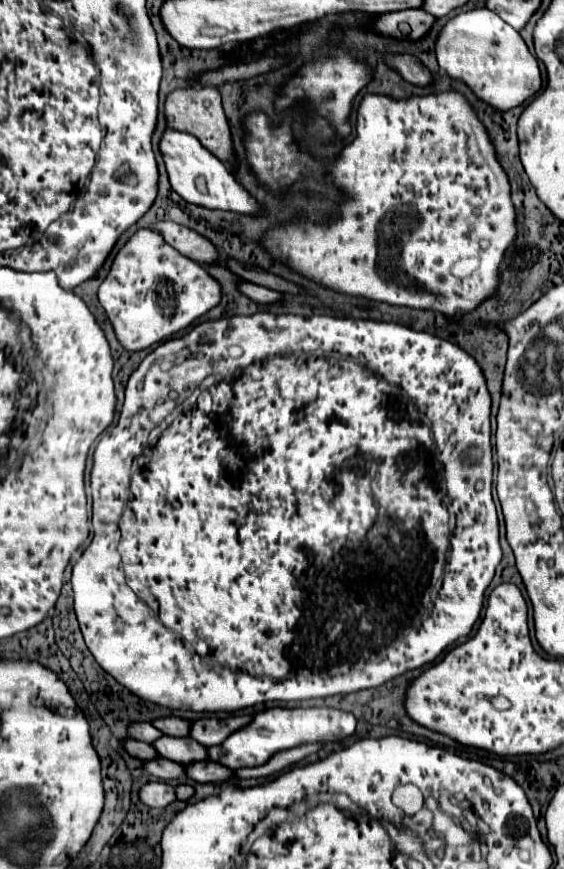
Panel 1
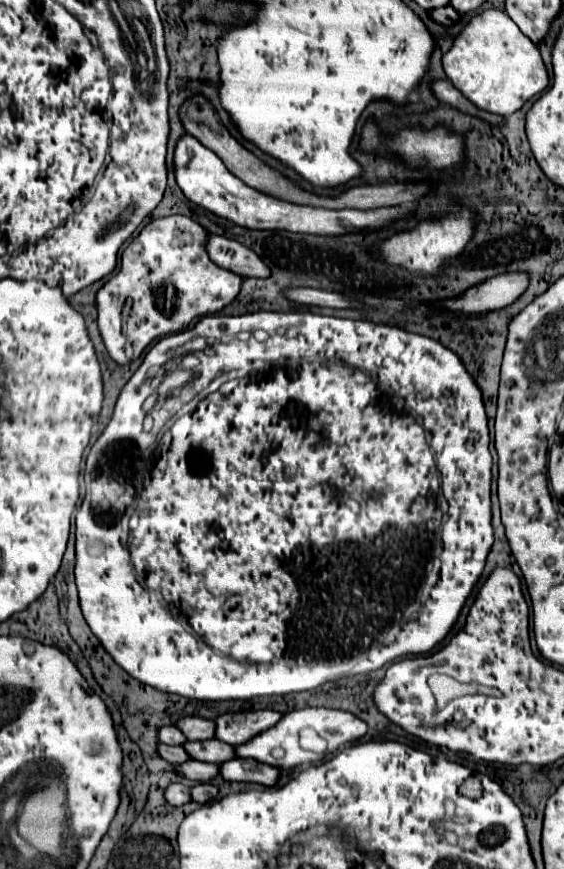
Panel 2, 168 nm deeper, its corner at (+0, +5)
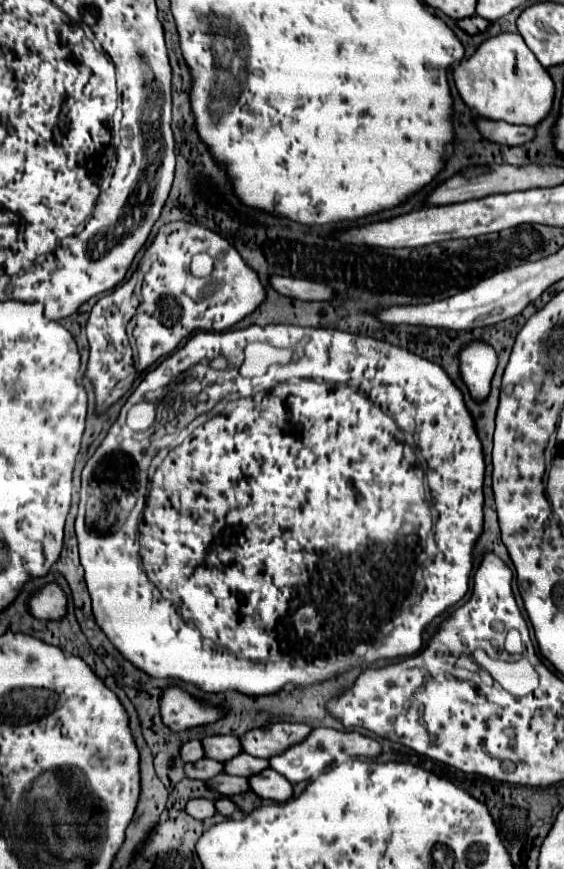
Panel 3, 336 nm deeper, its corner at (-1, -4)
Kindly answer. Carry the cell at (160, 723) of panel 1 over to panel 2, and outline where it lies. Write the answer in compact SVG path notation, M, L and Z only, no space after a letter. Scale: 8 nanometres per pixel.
M185 717L177 723L177 727L183 729L189 741L207 741L215 737L215 721L209 721L209 719Z

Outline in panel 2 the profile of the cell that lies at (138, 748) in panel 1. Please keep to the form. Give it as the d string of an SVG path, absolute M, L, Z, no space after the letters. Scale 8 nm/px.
M159 745L159 751L163 753L163 757L171 763L171 765L181 765L185 761L189 761L189 753L183 747L171 747L171 745Z

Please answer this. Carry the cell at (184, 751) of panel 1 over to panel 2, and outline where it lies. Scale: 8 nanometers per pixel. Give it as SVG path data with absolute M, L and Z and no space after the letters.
M211 739L211 741L187 741L187 745L183 745L185 751L197 759L197 761L205 761L205 763L225 763L235 759L235 747L227 745L219 739Z

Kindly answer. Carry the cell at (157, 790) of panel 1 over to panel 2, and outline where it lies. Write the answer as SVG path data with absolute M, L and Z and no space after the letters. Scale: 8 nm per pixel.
M171 783L167 787L167 791L165 791L165 797L167 797L167 801L171 805L181 807L181 805L191 801L191 789L187 785L183 785L183 783Z

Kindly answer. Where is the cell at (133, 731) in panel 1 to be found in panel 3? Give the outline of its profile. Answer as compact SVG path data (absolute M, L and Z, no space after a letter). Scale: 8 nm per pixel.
M190 740L186 744L180 746L180 756L184 758L184 762L196 762L200 758L204 758L204 752L202 752L202 744L198 740Z

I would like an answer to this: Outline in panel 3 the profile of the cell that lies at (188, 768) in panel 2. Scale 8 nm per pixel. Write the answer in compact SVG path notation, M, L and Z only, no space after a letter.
M216 774L210 782L206 782L206 786L216 788L216 792L222 794L222 796L234 796L234 794L240 794L240 792L250 790L248 778L228 776L228 774Z

